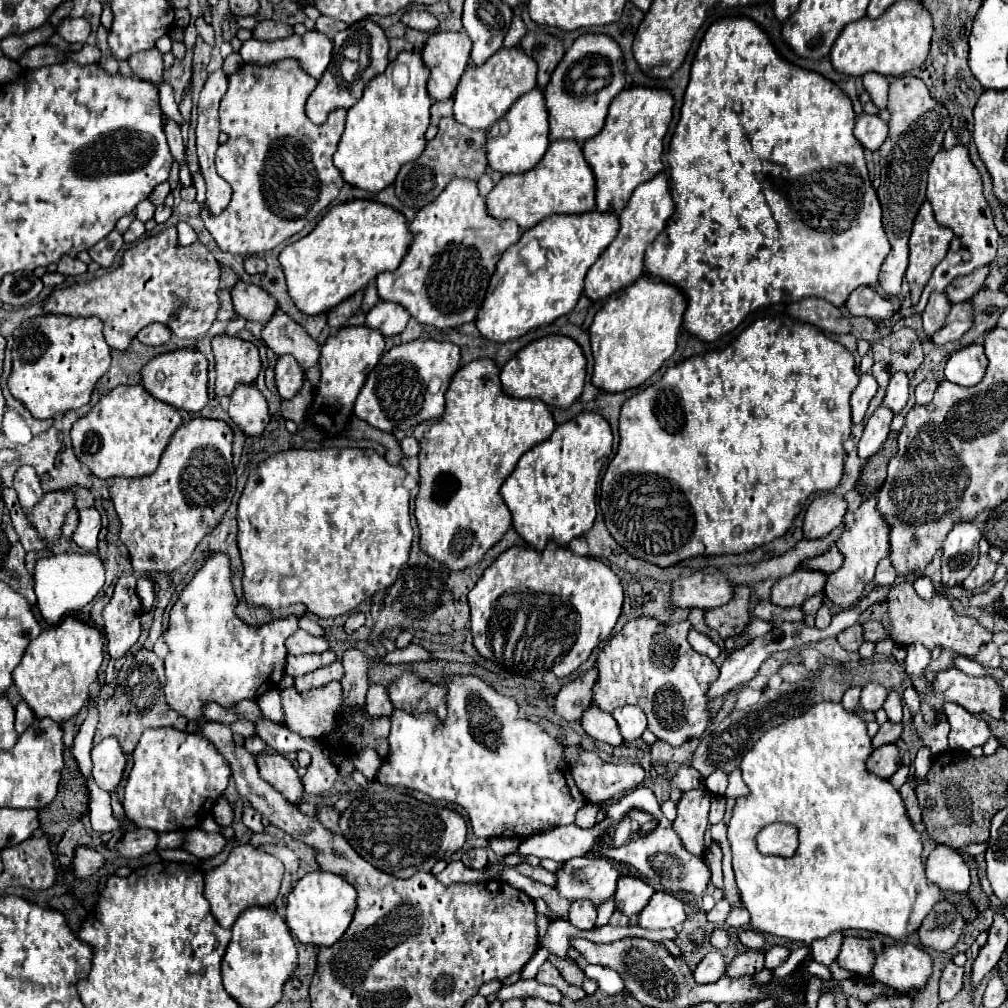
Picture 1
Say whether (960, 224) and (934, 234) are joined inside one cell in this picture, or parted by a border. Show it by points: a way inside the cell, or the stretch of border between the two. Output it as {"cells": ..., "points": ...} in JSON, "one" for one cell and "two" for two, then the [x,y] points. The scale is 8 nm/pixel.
{"cells":"two","points":[[925,288],[932,278],[934,269],[946,257],[954,236],[952,229],[940,225],[934,219],[932,206],[927,200]]}

